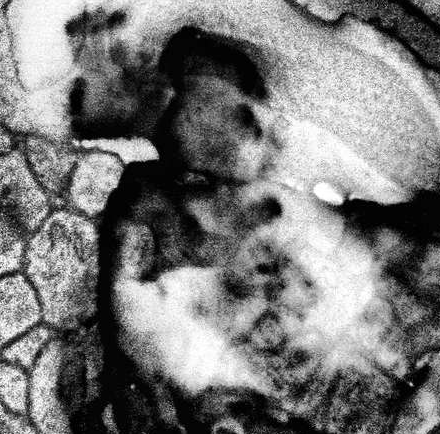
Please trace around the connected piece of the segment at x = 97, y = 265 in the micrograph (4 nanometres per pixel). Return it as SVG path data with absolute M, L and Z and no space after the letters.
M62 209L62 211L51 212L50 215L34 229L33 236L31 236L29 240L27 238L24 240L25 266L23 268L23 274L26 282L29 283L30 289L33 290L33 298L37 304L40 322L48 327L50 332L57 333L57 331L69 331L72 327L81 327L97 311L97 302L101 299L101 235L97 232L97 226L98 224L94 222L94 220L83 217L74 211Z

